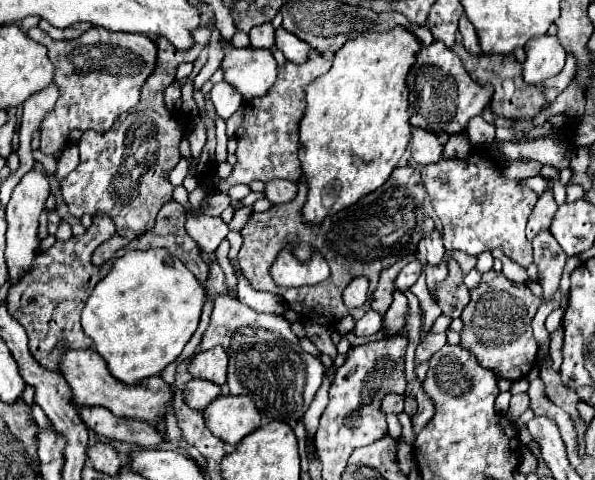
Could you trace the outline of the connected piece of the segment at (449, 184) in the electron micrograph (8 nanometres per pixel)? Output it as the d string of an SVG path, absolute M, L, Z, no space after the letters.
M474 149L466 159L440 159L438 163L426 165L424 187L436 215L442 219L446 251L480 255L500 249L522 267L532 263L532 243L526 239L524 229L538 197L530 187L522 185L520 179L506 179L502 175L502 165L496 163L488 151Z

